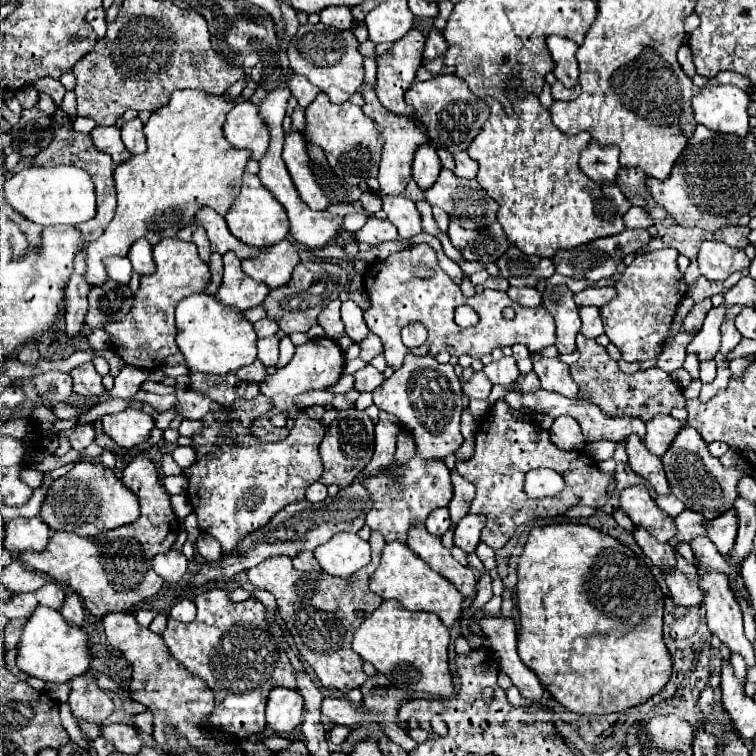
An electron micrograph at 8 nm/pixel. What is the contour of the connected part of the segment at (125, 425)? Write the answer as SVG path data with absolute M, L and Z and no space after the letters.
M132 407L102 417L104 433L110 435L120 447L126 449L148 441L152 427L154 427L154 419L148 413L136 411Z

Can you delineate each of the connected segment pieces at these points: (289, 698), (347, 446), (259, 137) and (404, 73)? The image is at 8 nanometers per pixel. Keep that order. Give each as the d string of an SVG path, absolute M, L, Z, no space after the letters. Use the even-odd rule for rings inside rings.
M276 687L268 697L266 727L276 735L290 735L302 723L304 699L296 689Z
M348 409L340 411L338 417L332 421L332 425L326 429L326 435L320 443L320 457L324 465L324 473L320 481L328 485L338 485L340 489L346 489L354 477L370 463L374 451L374 423L368 419L364 411Z
M240 101L234 105L234 109L226 115L222 131L230 147L250 151L250 157L254 161L264 157L270 135L268 127L258 115L258 107L250 101Z
M410 29L402 39L392 43L392 51L386 51L384 55L380 55L378 61L378 81L376 81L376 93L380 103L392 111L392 113L406 113L406 115L414 115L412 107L408 107L404 103L404 93L410 89L410 85L414 83L414 75L418 71L418 67L422 65L422 51L424 51L424 35L418 29Z

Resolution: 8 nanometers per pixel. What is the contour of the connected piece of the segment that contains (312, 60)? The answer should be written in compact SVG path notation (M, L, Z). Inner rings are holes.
M322 23L300 25L298 33L290 39L288 59L294 73L304 75L312 85L330 97L332 103L344 103L364 83L362 55L358 53L358 39L352 31L342 31Z

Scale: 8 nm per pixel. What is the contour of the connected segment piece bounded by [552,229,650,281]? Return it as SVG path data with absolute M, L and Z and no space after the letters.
M626 229L618 235L610 235L610 237L600 237L596 241L590 241L588 245L580 245L580 247L574 247L570 251L556 251L554 255L554 267L556 267L556 273L560 275L568 275L572 279L590 279L590 281L598 281L598 279L604 279L604 277L612 277L616 273L616 267L622 263L622 259L628 255L628 253L634 253L638 251L640 247L648 245L650 241L650 235L646 229Z

